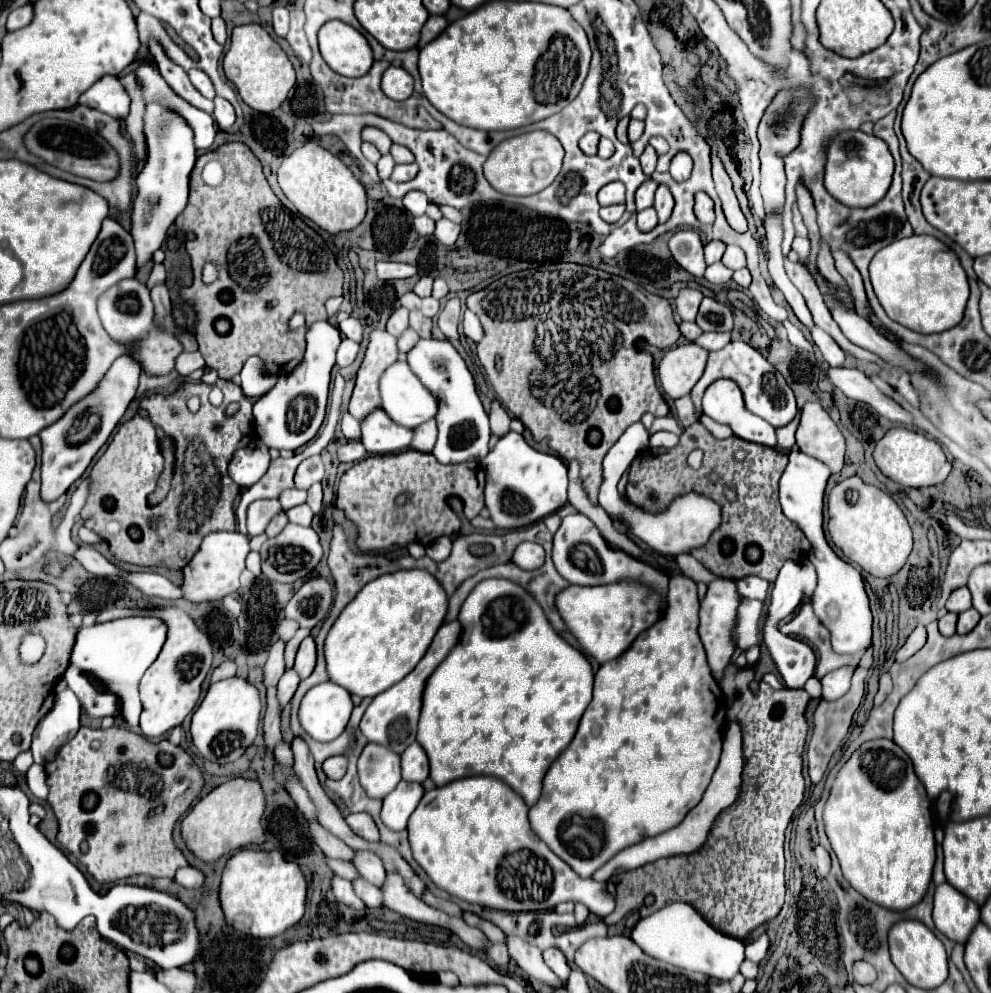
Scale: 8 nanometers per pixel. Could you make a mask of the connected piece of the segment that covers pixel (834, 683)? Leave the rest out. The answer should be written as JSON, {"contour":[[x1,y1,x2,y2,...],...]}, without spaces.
{"contour":[[843,667,843,669,837,669,837,671,831,671,827,673,823,679,821,679,821,685,823,685,823,693,821,693,821,699,839,699,843,697,847,691,849,691,849,681,851,681,851,675,853,671]]}

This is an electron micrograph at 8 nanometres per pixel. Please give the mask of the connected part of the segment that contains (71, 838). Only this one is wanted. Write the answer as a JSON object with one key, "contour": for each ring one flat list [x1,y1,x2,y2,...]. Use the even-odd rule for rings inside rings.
{"contour":[[81,727,77,735,61,747,57,759,45,767,49,805,59,821,57,839,99,883,113,883,133,875,175,877,179,867,189,865,173,841,173,829,177,819,191,805,181,809,173,797,197,799,205,781,203,777,197,777,197,769,193,769,195,761,189,761,191,755,173,753,173,757,185,761,185,765,169,765,169,773,165,773,165,781,161,781,161,773,157,773,157,753,153,751,153,743,143,735,121,727],[93,739,101,741,101,749,91,749],[89,791,99,795,99,803,93,811,81,807,81,799],[81,841,89,843,85,855,79,849]]}

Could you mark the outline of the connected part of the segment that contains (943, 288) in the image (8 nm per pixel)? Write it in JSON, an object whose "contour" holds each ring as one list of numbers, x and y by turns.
{"contour":[[911,235,887,245,869,265,875,295,885,313,919,333,941,333,961,323,969,299,969,283,959,257,931,235]]}

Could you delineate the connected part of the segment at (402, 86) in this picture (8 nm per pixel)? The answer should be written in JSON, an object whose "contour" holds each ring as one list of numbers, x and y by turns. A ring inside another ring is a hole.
{"contour":[[389,67,383,73,383,81,381,81,381,89,389,99,395,101,405,101,411,97,413,93,413,77,403,69,403,67]]}

